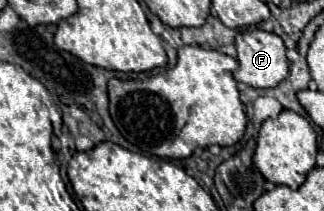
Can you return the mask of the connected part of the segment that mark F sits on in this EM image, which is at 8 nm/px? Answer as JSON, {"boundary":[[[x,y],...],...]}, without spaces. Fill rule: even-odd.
{"boundary":[[[258,28],[239,30],[236,34],[236,50],[238,50],[238,70],[234,72],[234,78],[238,82],[244,82],[252,88],[272,88],[278,82],[282,82],[288,76],[288,58],[286,58],[286,46],[280,36],[274,32],[266,32]]]}

